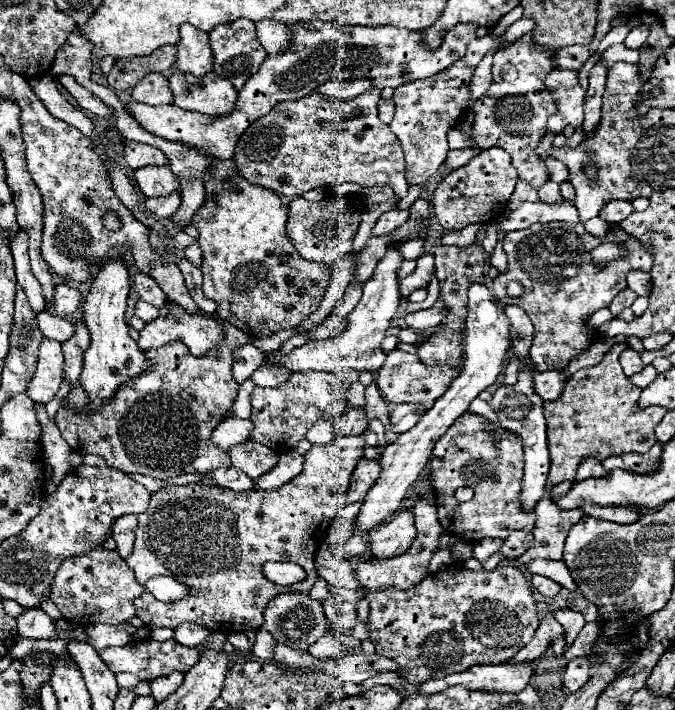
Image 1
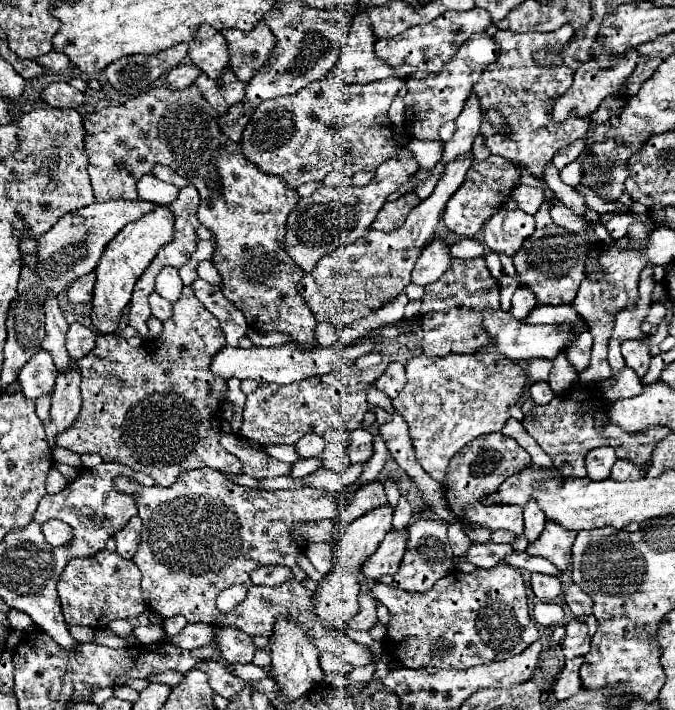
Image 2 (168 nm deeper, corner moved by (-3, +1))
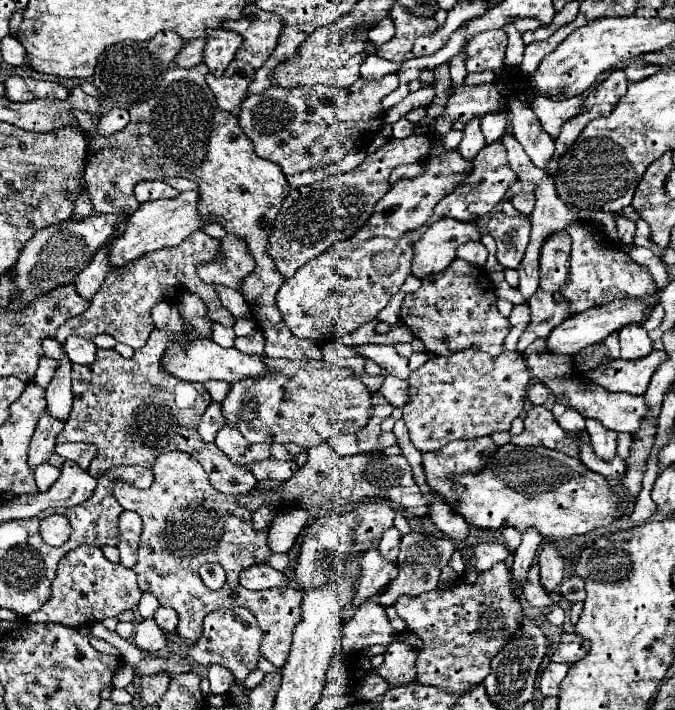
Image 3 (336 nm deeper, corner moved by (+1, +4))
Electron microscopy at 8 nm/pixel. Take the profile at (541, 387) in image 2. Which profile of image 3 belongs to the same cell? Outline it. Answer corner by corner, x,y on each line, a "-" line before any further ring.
535,382
527,390
527,398
529,398
531,404
545,404
547,402
547,396
549,396
549,388
543,386
541,382

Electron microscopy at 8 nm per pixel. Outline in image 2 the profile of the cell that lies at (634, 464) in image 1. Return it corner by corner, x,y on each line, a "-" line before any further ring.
617,459
614,463
611,477
615,480
636,480
646,475
646,470
625,459

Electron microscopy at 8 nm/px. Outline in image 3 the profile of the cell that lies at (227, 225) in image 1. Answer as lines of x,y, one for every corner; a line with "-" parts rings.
199,64
197,68
189,68
189,70
183,70
177,66
167,70
167,74
165,74
163,82
159,84
159,88
155,90
155,94
149,100
139,102
129,108
129,116
131,116
129,124
123,130
107,134
107,136
101,136
97,132
97,122
101,120
101,116
89,116
89,112
73,112
73,116
77,116
77,124
89,136
87,168
85,168
83,178
85,178
85,188
89,192
91,204
93,204
95,212
129,212
131,214
137,208
135,196
133,196
133,186
141,180
161,180
167,174
167,176
183,176
183,178
197,182
199,214
203,216
203,220
217,222
227,230
227,234
233,234
239,240
243,240
247,244
251,256
255,258
255,270
241,280
239,292
243,294
245,302
249,304
251,320
255,320
259,330
263,330
263,334
265,334
265,340
267,340
265,354
271,358
287,358
287,360
321,360
323,354
321,354
319,344
313,344
313,340
295,338
293,332
289,332
289,328
281,320
281,312
277,312
277,308
275,308
275,296
277,296
281,284
285,282
285,278
281,276
281,272
277,272
273,258
269,256
267,242
273,232
275,216
279,214
281,202
285,200
285,196
289,194
291,188
287,184
285,174
281,172
281,168
277,164
263,160
253,152
253,144
249,142
247,136
243,136
243,130
239,128
237,118
229,112
215,108
217,106
215,96
205,82
207,72
209,70
205,68
205,64

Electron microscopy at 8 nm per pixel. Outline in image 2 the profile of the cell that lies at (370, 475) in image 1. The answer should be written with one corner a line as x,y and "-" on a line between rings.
367,483
363,487
359,487
349,505
340,511
339,517
337,517
337,522
335,525
335,533
333,533
333,539
337,543
337,539
341,539
341,535
345,535
345,531
349,529
349,525
363,517
365,513
381,507
381,505
387,505
387,497
385,497
385,491
383,491
383,485
381,483

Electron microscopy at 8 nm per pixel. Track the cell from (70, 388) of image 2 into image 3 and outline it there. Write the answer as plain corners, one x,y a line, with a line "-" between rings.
43,412
33,432
29,448
29,464
33,468
49,460
49,456
55,450
55,438
61,434
61,428
65,426
65,420
51,420
51,418
53,416
49,416
49,412

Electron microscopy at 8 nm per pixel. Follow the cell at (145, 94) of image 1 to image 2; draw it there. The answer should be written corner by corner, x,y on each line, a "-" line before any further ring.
183,63
183,65
177,65
173,71
169,71
163,81
169,83
169,85
173,85
175,89
183,89
183,87
193,85
193,81
195,81
201,73
203,73
203,71
197,69
193,63

